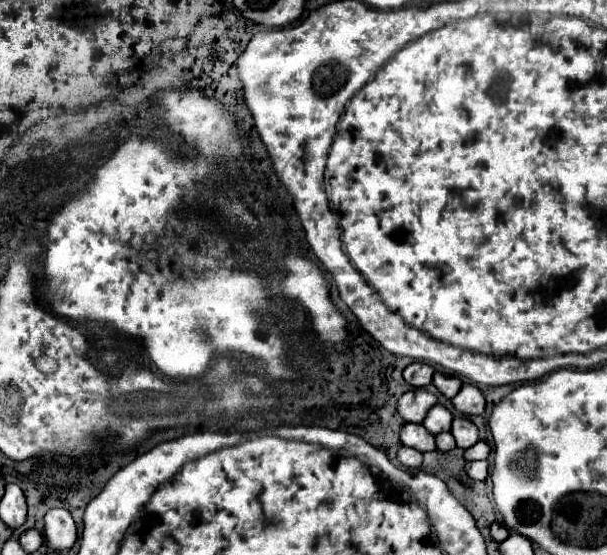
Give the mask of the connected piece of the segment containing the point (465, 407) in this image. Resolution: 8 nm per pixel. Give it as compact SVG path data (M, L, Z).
M463 384L461 390L459 390L459 394L457 394L451 402L453 402L453 406L455 406L461 414L465 414L465 416L483 414L483 410L485 410L485 396L483 396L483 392L481 392L477 386L473 386L473 384Z

